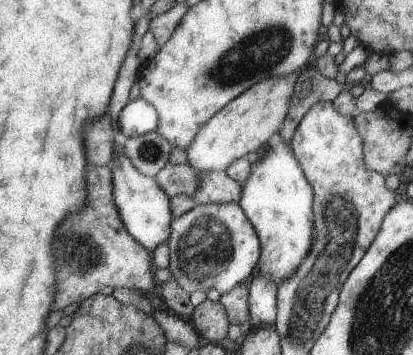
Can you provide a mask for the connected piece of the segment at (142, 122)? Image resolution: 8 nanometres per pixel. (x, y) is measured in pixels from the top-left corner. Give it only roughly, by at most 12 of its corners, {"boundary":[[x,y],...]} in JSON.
{"boundary":[[131,100],[118,115],[120,139],[155,131],[159,111]]}

